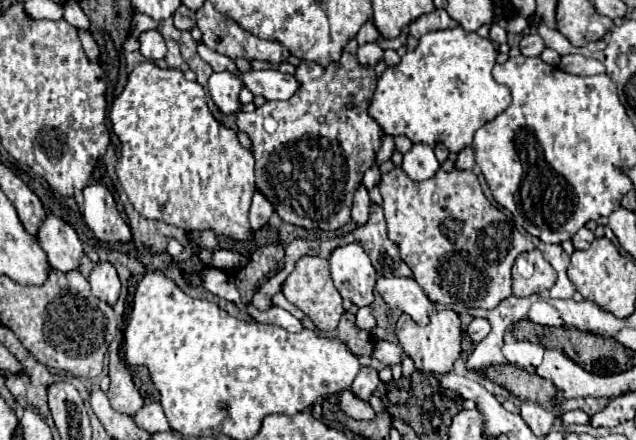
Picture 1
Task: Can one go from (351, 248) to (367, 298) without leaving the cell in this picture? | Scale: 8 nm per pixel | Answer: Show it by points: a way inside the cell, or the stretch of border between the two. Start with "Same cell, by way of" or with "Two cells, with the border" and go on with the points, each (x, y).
Same cell, by way of (361, 273)

